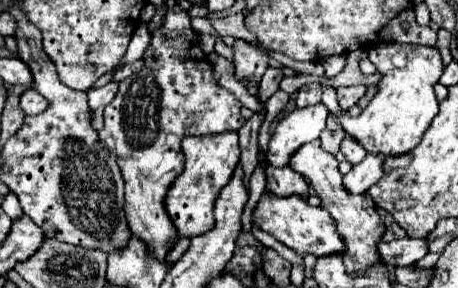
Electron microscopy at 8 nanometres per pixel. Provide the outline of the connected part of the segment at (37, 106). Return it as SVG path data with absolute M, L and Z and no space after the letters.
M33 88L21 96L21 108L25 110L25 114L41 114L47 110L47 106L49 102Z

